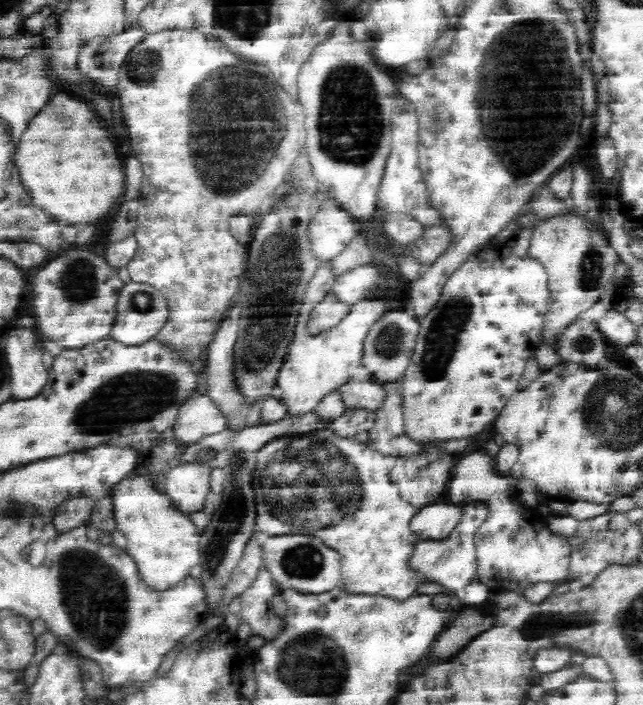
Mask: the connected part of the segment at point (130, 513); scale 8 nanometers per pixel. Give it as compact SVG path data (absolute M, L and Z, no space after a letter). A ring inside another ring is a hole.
M128 475L110 493L115 494L117 528L127 536L125 551L136 563L142 583L152 592L175 588L199 564L201 534L194 522L172 508L170 499L154 490L144 477Z

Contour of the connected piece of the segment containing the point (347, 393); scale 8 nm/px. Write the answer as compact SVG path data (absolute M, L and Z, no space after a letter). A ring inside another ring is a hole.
M364 377L350 379L336 390L346 409L375 411L380 408L382 390Z

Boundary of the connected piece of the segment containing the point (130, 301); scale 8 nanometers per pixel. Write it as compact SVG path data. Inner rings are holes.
M135 282L123 283L114 304L112 326L108 330L110 339L126 346L136 346L148 342L162 328L168 307L164 302L164 295L148 284Z

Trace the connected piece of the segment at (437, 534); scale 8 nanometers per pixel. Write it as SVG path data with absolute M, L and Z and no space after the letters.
M438 502L422 508L412 516L408 530L420 541L446 538L460 519L462 508Z

